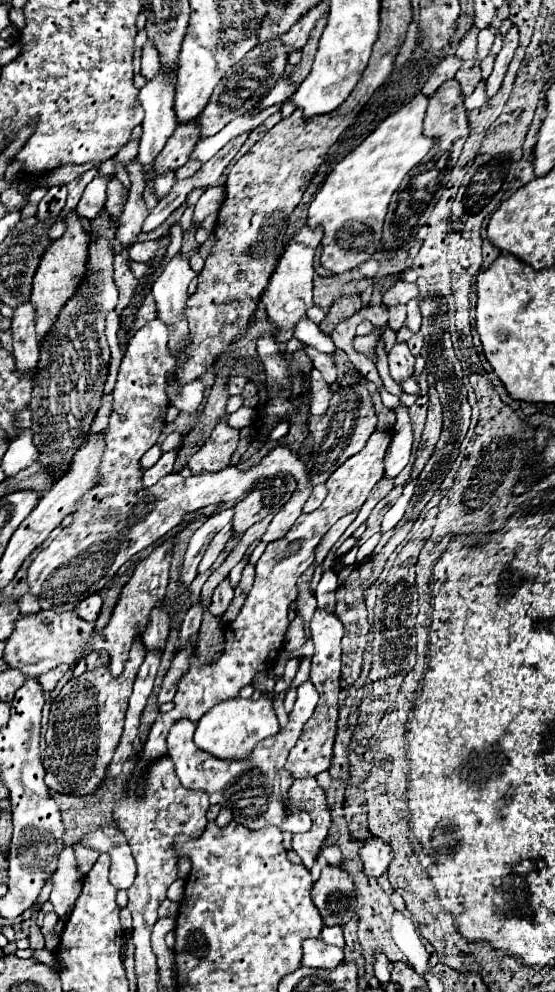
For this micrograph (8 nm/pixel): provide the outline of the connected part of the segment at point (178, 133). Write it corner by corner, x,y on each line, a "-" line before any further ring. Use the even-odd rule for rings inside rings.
198,122
178,124
178,128
170,136
168,144
160,152
160,156
156,156
156,160
154,160
156,174
168,174
168,172
174,172
180,166
184,166
198,140
200,140

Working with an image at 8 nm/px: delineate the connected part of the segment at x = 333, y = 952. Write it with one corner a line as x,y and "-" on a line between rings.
308,938
304,940
304,956
302,964
310,968
336,968
344,960
342,948
326,944
322,938

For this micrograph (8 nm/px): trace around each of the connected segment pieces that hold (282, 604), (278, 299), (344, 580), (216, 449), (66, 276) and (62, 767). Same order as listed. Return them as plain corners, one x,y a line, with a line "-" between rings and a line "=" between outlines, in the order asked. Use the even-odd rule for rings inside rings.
376,430
370,436
366,448
360,454
346,460
328,478
328,482
326,482
328,496
326,496
324,504
318,510
314,510
312,514
300,514
300,518
294,522
294,526
288,530
288,534
284,538
268,544
266,552
262,554
262,558
256,564
254,586
252,586
238,618
226,628
226,648
224,648
222,656
212,664
200,664
196,658
192,658
190,670
180,678
178,692
172,700
174,708
166,714
158,714
158,718
150,730
150,736
144,744
140,768
144,768
144,764
148,764
148,760
152,760
152,758
160,758
160,756
168,754
166,736
176,720
186,718
186,720
198,722
218,702
236,698
244,686
252,684
252,678
258,672
270,670
274,666
278,652
284,648
284,634
290,624
288,608
298,598
298,588
296,588
298,578
312,566
314,548
318,546
322,536
342,516
358,510
366,502
366,498
368,498
370,490
376,486
376,482
384,476
384,456
390,446
390,440
392,440
390,432
=
304,226
296,234
292,234
284,248
284,254
278,260
278,268
272,274
270,286
262,296
262,302
268,312
268,322
278,342
288,342
292,338
296,322
312,306
312,276
314,276
312,258
314,258
314,250
318,248
320,240
322,240
322,228
=
344,566
338,572
338,582
340,588
336,592
336,616
340,618
340,622
344,624
344,638
342,638
342,678
344,678
344,686
352,686
356,682
356,678
362,672
362,656
364,656
364,648
368,642
368,612
366,612
366,604
364,604
364,594
362,594
362,586
360,586
360,576
358,576
358,566
=
220,422
208,442
188,461
188,468
195,474
205,471
218,472
231,464
232,454
238,448
240,432
=
70,212
64,222
68,224
68,230
66,230
66,234
62,238
54,240
52,246
42,256
42,262
38,266
38,272
34,276
34,286
32,286
32,300
30,302
36,308
36,338
40,340
40,344
44,340
44,336
52,330
60,308
76,294
76,288
84,280
84,272
88,272
86,262
88,262
90,238
82,230
76,212
=
140,640
134,642
130,658
124,672
118,678
110,676
108,666
94,672
84,672
78,680
68,680
68,684
56,696
50,708
50,722
46,732
46,786
60,794
88,796
100,790
108,764
120,744
124,730
124,714
128,708
128,698
132,694
132,684
144,662
146,650

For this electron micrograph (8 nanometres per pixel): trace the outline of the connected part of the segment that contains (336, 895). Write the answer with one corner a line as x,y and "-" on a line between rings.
324,866
322,874
320,874
320,880
312,888
312,900
314,900
316,908
320,910
326,926
344,926
356,912
354,882
348,876
348,872
342,870
340,866

